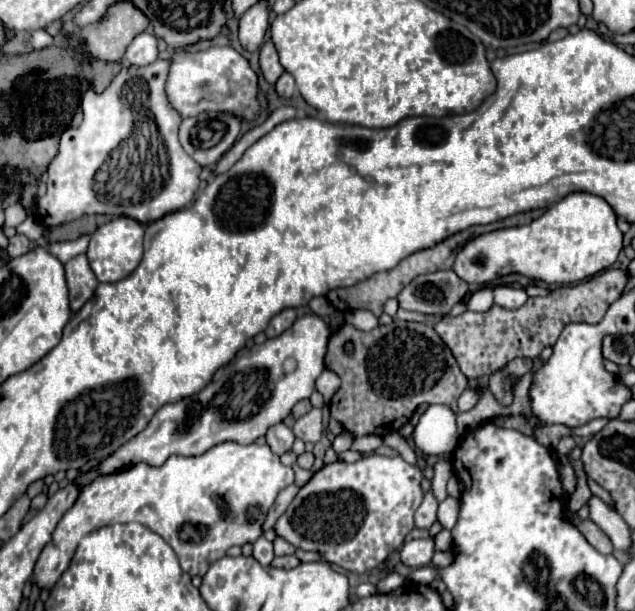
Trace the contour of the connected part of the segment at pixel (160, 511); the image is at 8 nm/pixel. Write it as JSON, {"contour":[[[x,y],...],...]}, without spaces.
{"contour":[[[222,442],[210,448],[202,456],[192,456],[192,458],[170,456],[160,468],[152,468],[148,464],[136,464],[128,470],[100,476],[98,480],[94,480],[90,486],[82,490],[76,504],[58,522],[56,530],[52,532],[52,540],[44,546],[36,562],[32,582],[44,590],[52,588],[60,580],[64,570],[68,568],[72,554],[76,552],[80,544],[80,538],[88,536],[100,526],[112,524],[110,516],[114,518],[114,512],[116,512],[118,524],[140,522],[148,526],[152,532],[160,534],[178,554],[178,560],[184,572],[188,572],[190,576],[204,576],[208,566],[220,560],[222,556],[226,556],[226,550],[230,546],[252,544],[262,536],[262,524],[270,506],[274,504],[278,492],[290,484],[294,484],[292,466],[284,466],[280,458],[270,450],[268,444],[256,444],[256,442],[248,446],[242,446],[236,442]]]}

